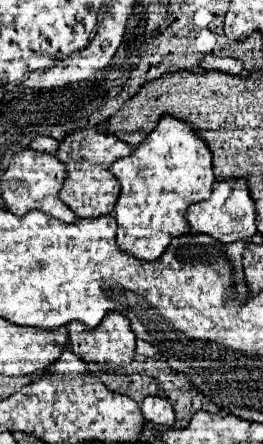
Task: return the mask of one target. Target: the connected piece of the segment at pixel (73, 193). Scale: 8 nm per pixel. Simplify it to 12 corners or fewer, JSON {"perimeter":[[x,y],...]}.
{"perimeter":[[84,128],[60,142],[68,176],[60,200],[78,218],[112,214],[110,166],[132,154],[116,136]]}

